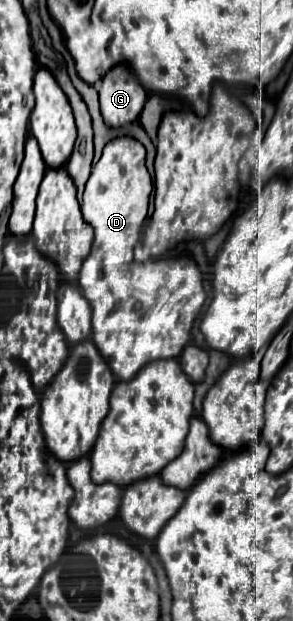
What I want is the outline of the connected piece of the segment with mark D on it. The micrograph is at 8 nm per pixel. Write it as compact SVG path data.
M132 137L112 139L104 147L100 161L92 167L82 197L82 215L84 221L94 229L94 241L88 257L80 267L78 285L84 297L92 305L92 341L96 343L102 357L108 361L112 373L120 381L132 379L150 361L178 357L182 349L188 345L192 323L206 301L202 273L192 257L184 257L184 255L166 257L166 259L154 259L146 263L134 261L134 245L140 239L142 225L148 215L148 199L152 193L152 179L146 171L144 161L146 161L146 151L140 141Z

